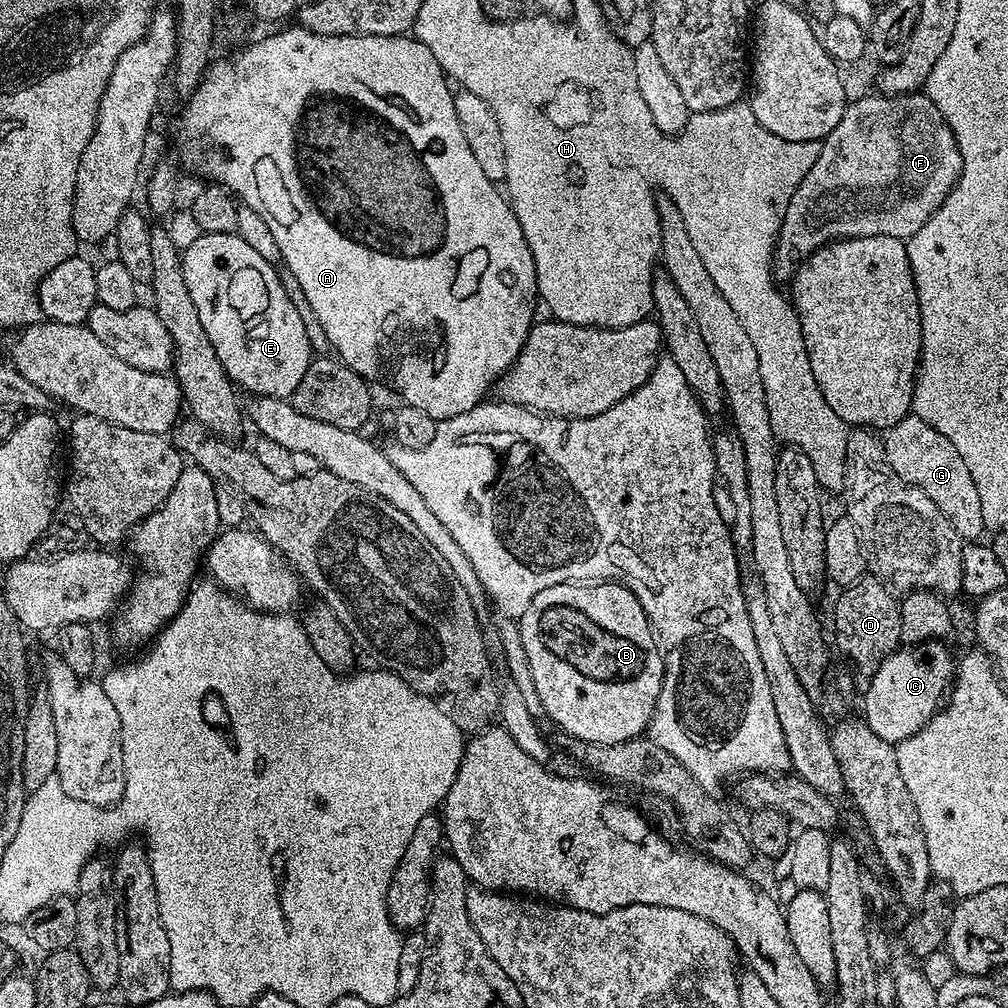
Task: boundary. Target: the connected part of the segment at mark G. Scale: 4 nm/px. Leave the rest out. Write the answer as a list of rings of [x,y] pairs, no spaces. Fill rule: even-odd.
[[[906,415],[902,422],[887,429],[882,436],[884,442],[884,460],[910,486],[922,490],[942,514],[954,526],[954,530],[964,542],[976,542],[985,535],[984,519],[982,518],[982,502],[978,498],[978,489],[974,486],[974,478],[970,478],[970,470],[966,462],[954,450],[950,438],[946,434],[938,434],[934,426],[922,422],[922,418]]]

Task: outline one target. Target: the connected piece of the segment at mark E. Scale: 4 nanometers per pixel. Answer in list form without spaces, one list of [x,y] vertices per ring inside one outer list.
[[[236,232],[196,234],[189,242],[188,249],[183,249],[180,261],[182,274],[186,278],[186,290],[190,290],[190,298],[194,298],[194,306],[198,309],[198,322],[202,322],[202,330],[206,330],[214,346],[218,362],[222,362],[226,374],[237,389],[244,391],[245,388],[252,392],[248,394],[256,396],[291,397],[298,382],[302,382],[302,374],[306,374],[314,353],[306,334],[306,326],[302,322],[300,308],[284,289],[284,284],[276,273],[277,265],[266,262]]]

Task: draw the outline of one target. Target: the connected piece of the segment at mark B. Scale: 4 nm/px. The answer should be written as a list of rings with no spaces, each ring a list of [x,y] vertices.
[[[555,584],[533,598],[518,623],[544,716],[552,719],[568,738],[587,743],[614,744],[645,735],[662,690],[664,654],[646,618],[646,610],[642,610],[642,602],[634,598],[625,584]]]

